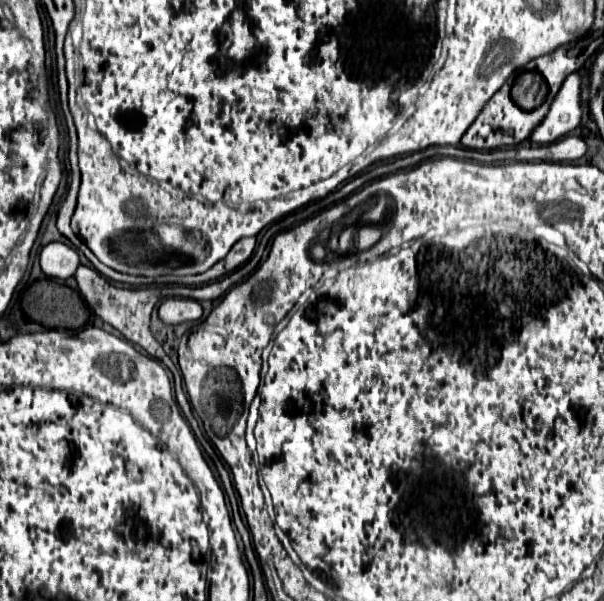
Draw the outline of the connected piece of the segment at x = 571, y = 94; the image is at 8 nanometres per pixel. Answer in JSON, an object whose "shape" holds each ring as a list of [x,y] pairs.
{"shape":[[[580,74],[568,76],[562,84],[562,92],[554,98],[546,120],[532,132],[532,142],[552,144],[570,132],[574,132],[582,122],[582,100],[580,100]]]}

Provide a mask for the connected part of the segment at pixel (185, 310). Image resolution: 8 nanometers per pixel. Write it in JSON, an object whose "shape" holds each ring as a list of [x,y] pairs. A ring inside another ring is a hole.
{"shape":[[[168,298],[160,304],[158,316],[164,324],[176,326],[182,322],[192,322],[202,318],[202,306],[190,298]]]}

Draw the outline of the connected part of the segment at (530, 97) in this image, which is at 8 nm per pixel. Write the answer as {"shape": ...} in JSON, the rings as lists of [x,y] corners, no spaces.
{"shape":[[[522,72],[514,82],[514,104],[522,110],[538,108],[548,96],[548,84],[538,72]]]}

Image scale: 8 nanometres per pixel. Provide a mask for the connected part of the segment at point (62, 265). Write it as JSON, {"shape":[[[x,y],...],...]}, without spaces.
{"shape":[[[50,242],[40,252],[40,266],[48,278],[68,280],[80,266],[80,256],[72,246],[66,246],[62,242]]]}

